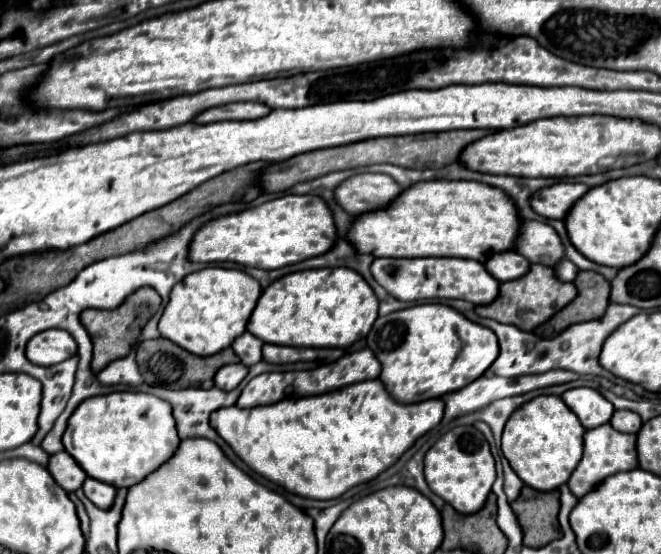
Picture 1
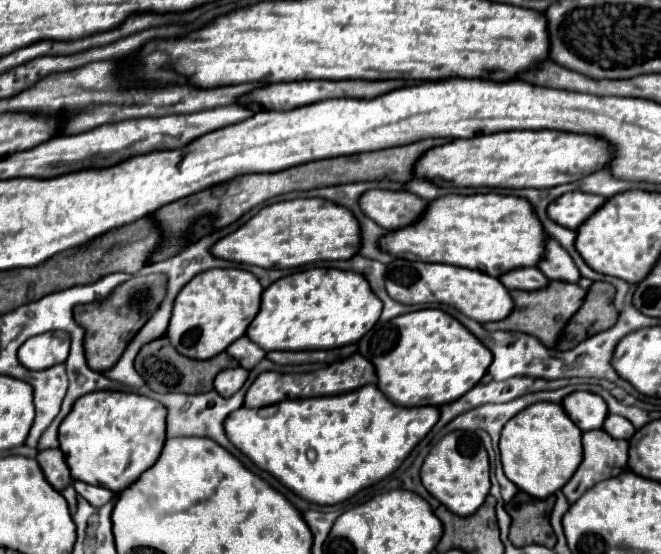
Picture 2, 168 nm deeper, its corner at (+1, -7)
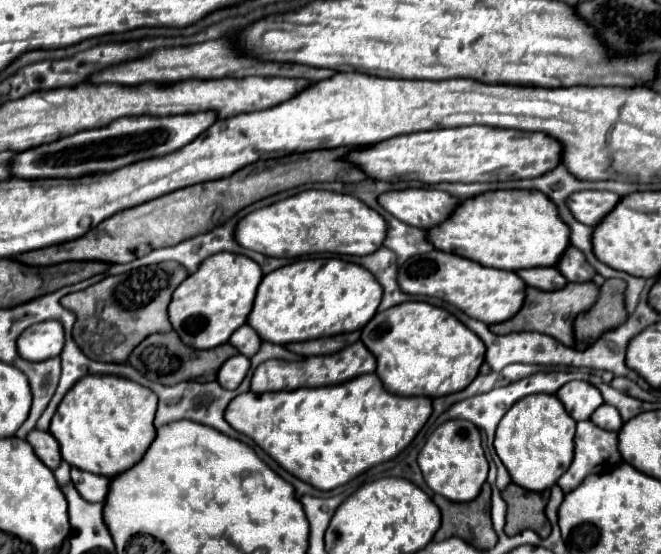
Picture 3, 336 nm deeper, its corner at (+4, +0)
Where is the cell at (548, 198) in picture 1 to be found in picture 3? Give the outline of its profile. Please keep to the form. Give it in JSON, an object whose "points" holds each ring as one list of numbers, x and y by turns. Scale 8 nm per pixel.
{"points":[[578,191,570,195,568,207,574,213,574,217,590,227,596,227,608,211,612,211,622,197,618,193,610,191]]}

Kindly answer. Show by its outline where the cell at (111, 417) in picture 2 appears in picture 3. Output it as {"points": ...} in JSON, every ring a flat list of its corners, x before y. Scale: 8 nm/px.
{"points":[[118,375,82,377,60,401,50,423,50,433,60,443,62,459,72,467,114,477,134,467,154,441,156,403,154,391,130,379]]}

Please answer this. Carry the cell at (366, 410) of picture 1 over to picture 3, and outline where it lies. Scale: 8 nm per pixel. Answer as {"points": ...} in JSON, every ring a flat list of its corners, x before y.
{"points":[[376,373,356,377,344,385,316,387,316,389,294,389,276,393,240,393,236,395,228,409,226,421,240,433,252,437,270,457,274,457,286,471,294,477,310,483,316,489,330,491,368,471,370,467,396,457,406,449,418,431,424,427,432,413,430,397,400,397,384,389]]}

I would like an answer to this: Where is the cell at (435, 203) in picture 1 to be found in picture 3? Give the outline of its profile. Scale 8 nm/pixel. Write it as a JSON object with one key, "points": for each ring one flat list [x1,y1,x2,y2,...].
{"points":[[510,189,488,191,466,199,448,221,430,231,430,241,436,249,464,255,480,265,520,271,530,267,554,267,570,247,570,229,544,193,534,189]]}

